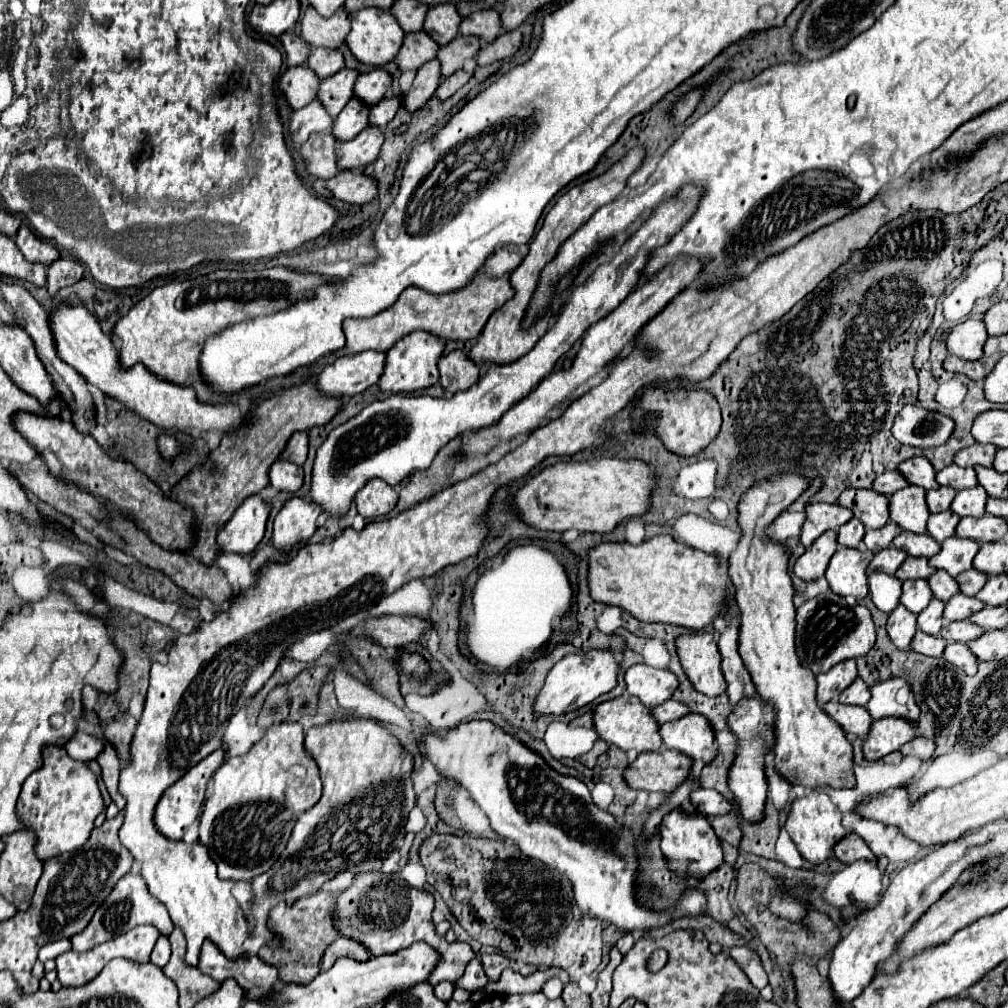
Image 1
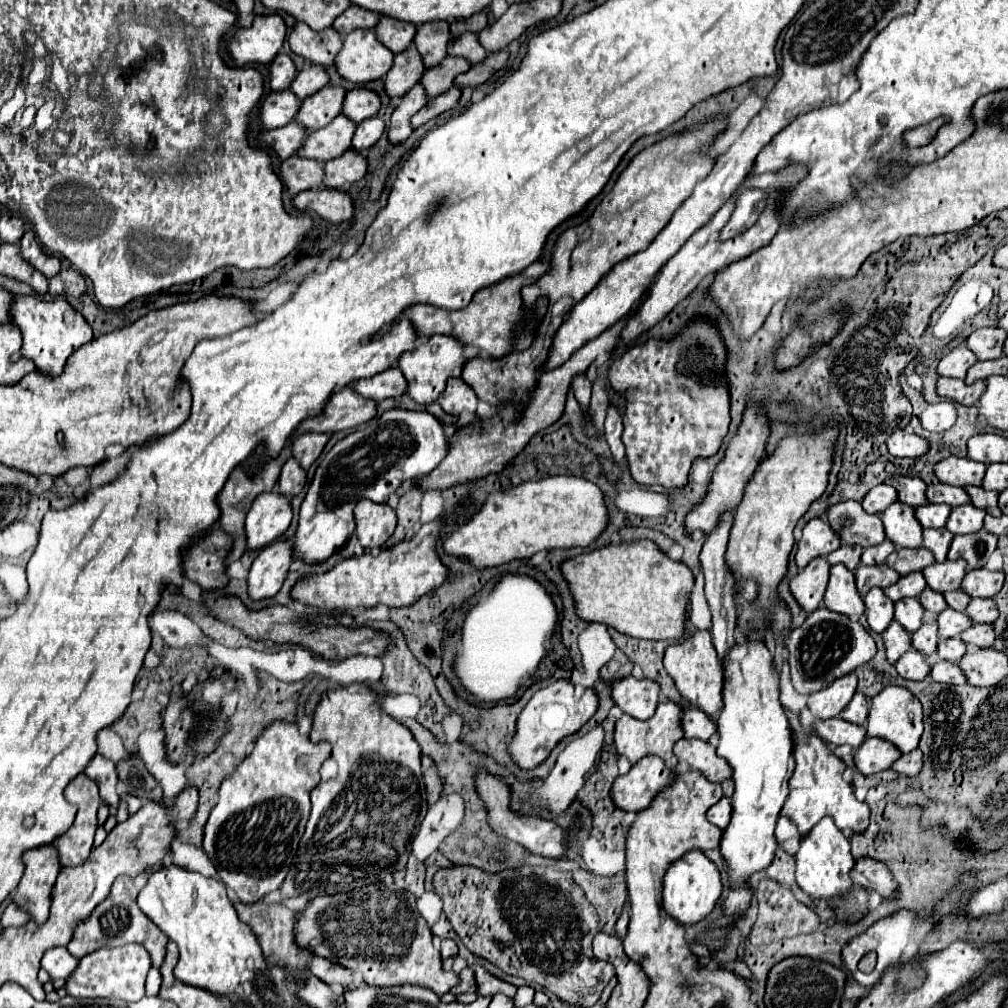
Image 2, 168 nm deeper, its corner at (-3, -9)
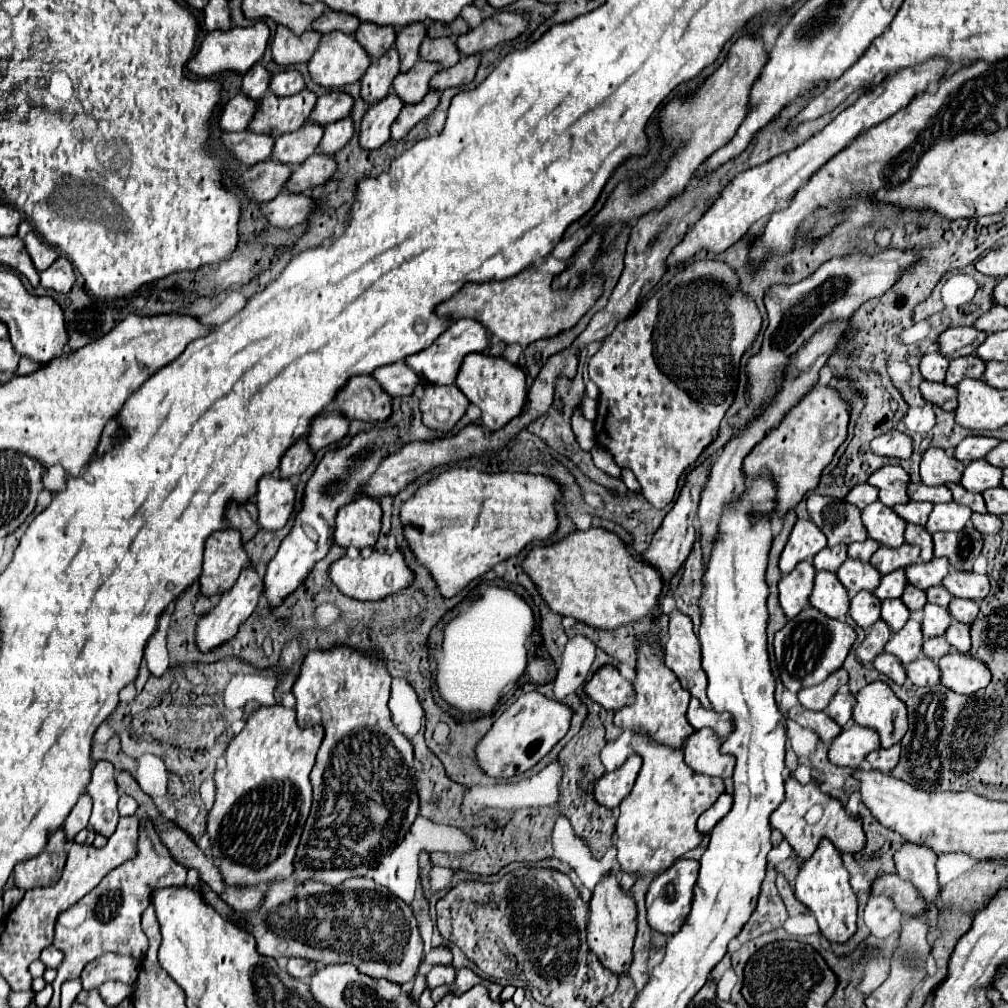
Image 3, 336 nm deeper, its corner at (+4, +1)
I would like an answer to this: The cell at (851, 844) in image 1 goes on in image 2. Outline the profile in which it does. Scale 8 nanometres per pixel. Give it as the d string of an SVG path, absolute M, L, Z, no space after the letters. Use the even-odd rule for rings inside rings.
M870 857L858 859L850 875L852 875L852 881L856 887L872 889L872 891L880 893L882 899L894 899L896 897L898 885L894 883L888 867L880 861L874 861Z

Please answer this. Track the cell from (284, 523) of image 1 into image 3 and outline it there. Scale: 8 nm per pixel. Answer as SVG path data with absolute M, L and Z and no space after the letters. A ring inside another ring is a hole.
M249 563L249 567L245 567L241 571L237 583L227 593L223 593L219 605L215 609L211 609L205 617L201 617L201 621L197 625L197 647L201 651L211 651L213 647L229 641L237 633L237 627L255 611L261 595L263 595L263 577L257 573L253 563Z

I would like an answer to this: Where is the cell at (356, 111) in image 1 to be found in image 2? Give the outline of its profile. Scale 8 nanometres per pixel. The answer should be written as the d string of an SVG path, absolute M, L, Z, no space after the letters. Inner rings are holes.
M338 115L324 129L310 133L310 137L304 139L304 143L296 155L304 157L304 159L314 159L314 161L326 163L326 161L342 155L344 151L348 151L350 135L354 135L354 129L356 129L356 125L350 119Z

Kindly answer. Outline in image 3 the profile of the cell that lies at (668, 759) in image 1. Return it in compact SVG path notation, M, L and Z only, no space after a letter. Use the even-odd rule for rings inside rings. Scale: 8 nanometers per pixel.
M631 755L619 769L603 773L595 783L595 799L599 805L615 809L627 797L627 791L635 785L635 775L639 773L641 759L639 755Z

